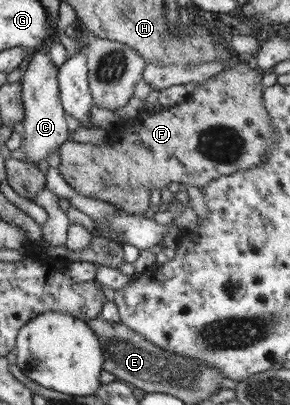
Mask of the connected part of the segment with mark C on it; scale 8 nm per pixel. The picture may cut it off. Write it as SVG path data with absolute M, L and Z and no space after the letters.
M36 51L28 55L26 70L19 80L24 120L18 129L22 135L20 150L24 152L24 162L32 166L38 167L50 152L54 152L54 148L59 148L62 142L68 140L72 126L61 107L57 76L57 69L52 66L48 54Z

